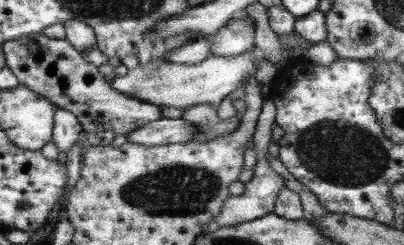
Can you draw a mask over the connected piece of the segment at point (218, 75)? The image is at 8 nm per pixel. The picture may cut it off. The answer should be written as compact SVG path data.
M256 47L237 56L208 56L202 63L196 65L167 62L155 69L144 69L139 65L129 69L123 77L110 77L112 89L120 94L134 97L144 103L152 103L162 108L174 107L188 109L196 105L216 105L218 107L225 97L243 86L249 75L256 73L255 57L265 53Z

